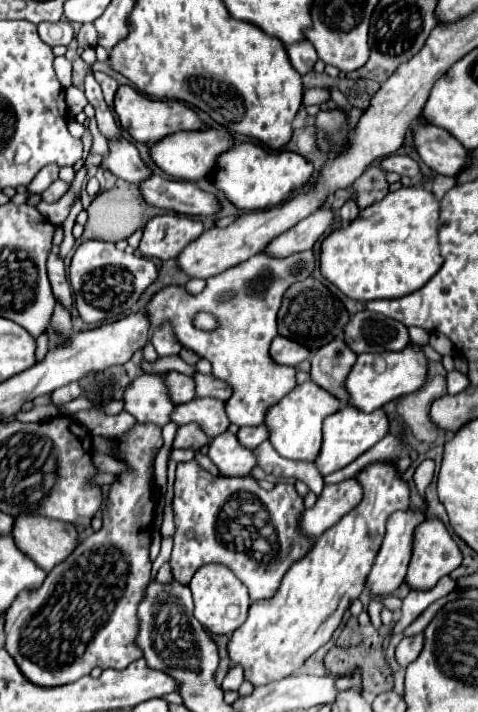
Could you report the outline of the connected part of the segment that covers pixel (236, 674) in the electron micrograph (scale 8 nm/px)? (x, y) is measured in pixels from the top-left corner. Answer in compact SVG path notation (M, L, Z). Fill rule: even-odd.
M229 669L227 677L223 679L221 689L223 691L237 691L241 683L243 683L243 669Z

